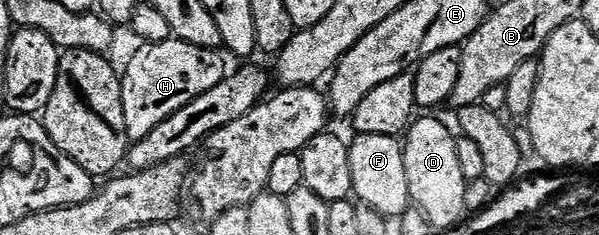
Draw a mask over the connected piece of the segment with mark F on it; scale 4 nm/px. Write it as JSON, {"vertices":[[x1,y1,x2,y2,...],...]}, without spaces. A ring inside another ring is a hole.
{"vertices":[[358,135,355,140,350,143,354,195,382,216,401,217,412,206,403,140,393,135]]}

